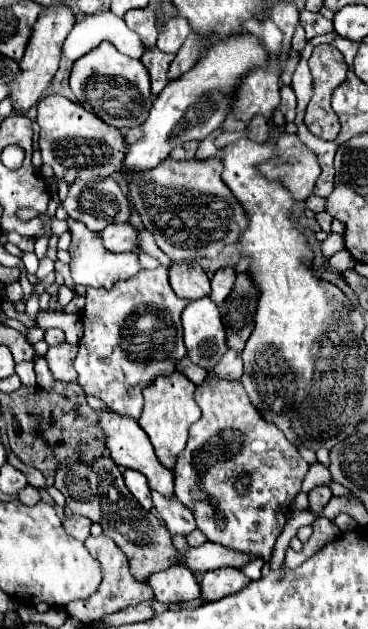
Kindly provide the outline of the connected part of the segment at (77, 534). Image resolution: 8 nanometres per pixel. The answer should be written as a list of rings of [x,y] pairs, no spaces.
[[[79,515],[63,517],[65,533],[69,533],[71,537],[75,537],[79,541],[85,541],[89,537],[89,527],[91,527],[91,521],[87,517],[79,517]]]

